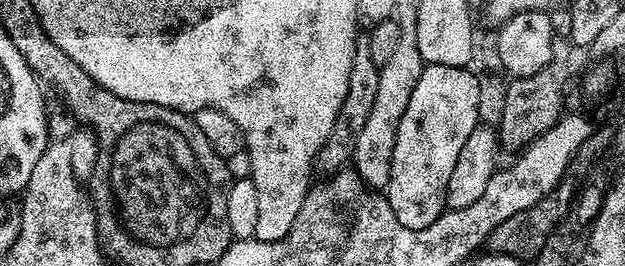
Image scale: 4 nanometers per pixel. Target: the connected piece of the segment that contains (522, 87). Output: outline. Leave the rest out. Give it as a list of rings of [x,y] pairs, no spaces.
[[[555,56],[543,68],[543,72],[535,72],[535,76],[514,78],[505,90],[505,99],[501,102],[501,126],[499,125],[499,142],[514,152],[520,151],[540,136],[547,133],[561,118],[565,102],[565,81],[569,78],[569,70],[561,56]]]

